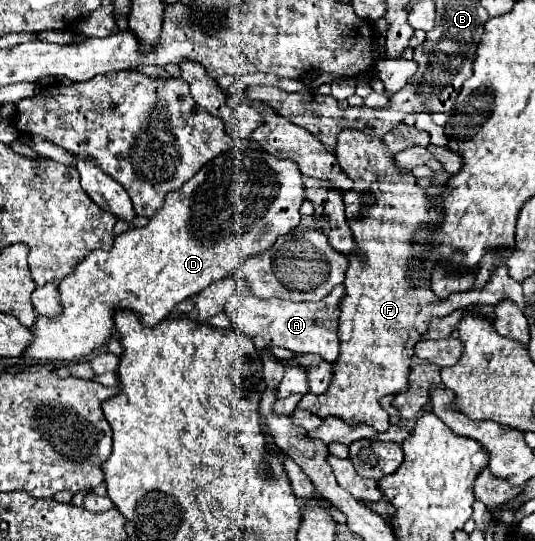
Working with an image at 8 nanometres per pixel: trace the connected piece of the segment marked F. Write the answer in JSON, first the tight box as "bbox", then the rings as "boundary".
{"bbox":[297,129,461,433],"boundary":[[[345,129],[339,135],[337,143],[337,161],[347,177],[353,179],[355,191],[359,193],[359,201],[365,205],[365,217],[347,215],[351,231],[355,235],[355,243],[363,249],[365,259],[359,257],[349,259],[349,269],[345,277],[345,297],[341,299],[341,317],[339,317],[339,357],[333,365],[333,381],[329,383],[329,389],[321,395],[303,395],[297,407],[311,411],[313,415],[325,419],[325,417],[341,417],[349,425],[369,425],[379,433],[385,433],[389,429],[389,415],[381,409],[379,399],[383,395],[401,393],[407,389],[407,377],[411,369],[413,353],[411,349],[419,341],[419,335],[427,331],[427,323],[433,319],[445,317],[449,311],[461,309],[461,307],[447,307],[453,305],[451,299],[445,303],[435,297],[435,293],[429,289],[429,281],[415,279],[413,273],[421,273],[419,265],[411,261],[413,245],[407,243],[407,225],[429,225],[429,199],[425,191],[417,185],[417,179],[409,171],[399,171],[393,155],[389,153],[383,139],[369,137],[361,131]]]}

